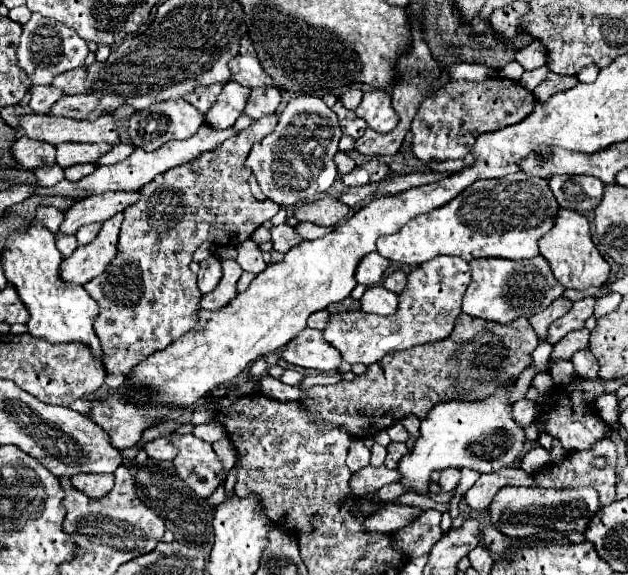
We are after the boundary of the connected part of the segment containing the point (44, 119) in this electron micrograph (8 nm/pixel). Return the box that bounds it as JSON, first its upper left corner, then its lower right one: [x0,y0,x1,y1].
[19,114,121,146]

